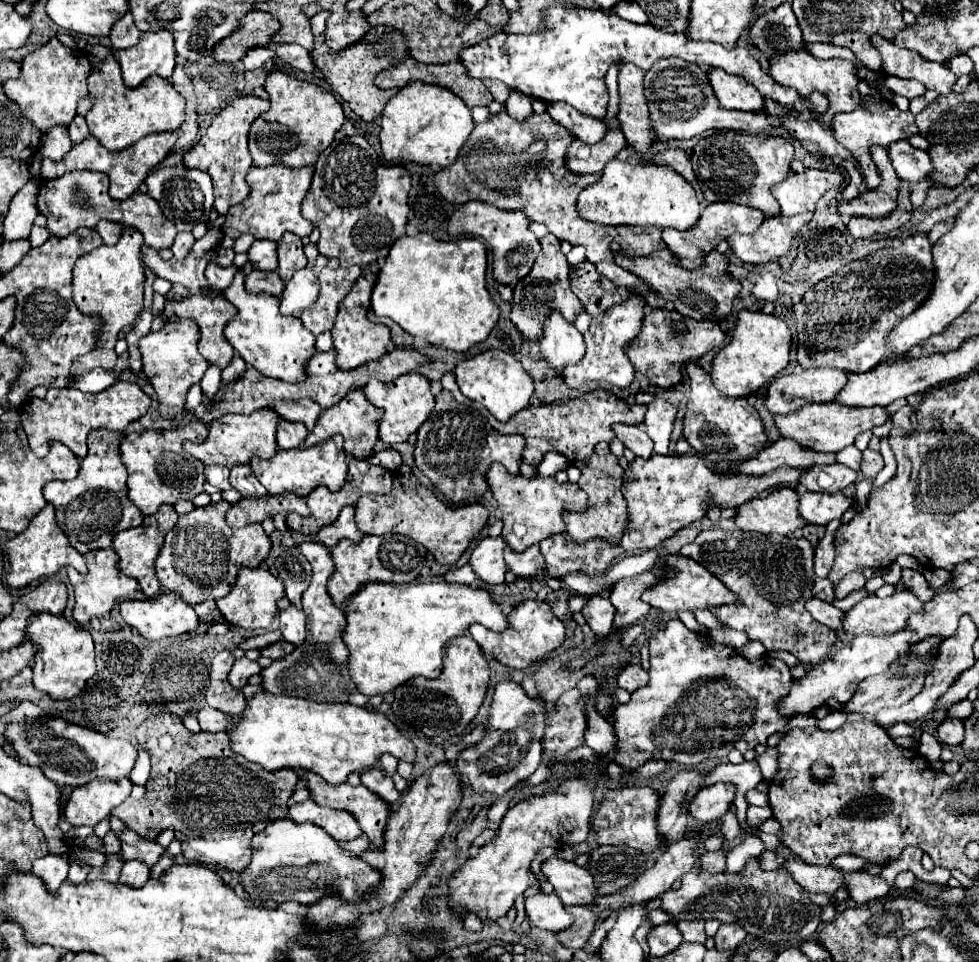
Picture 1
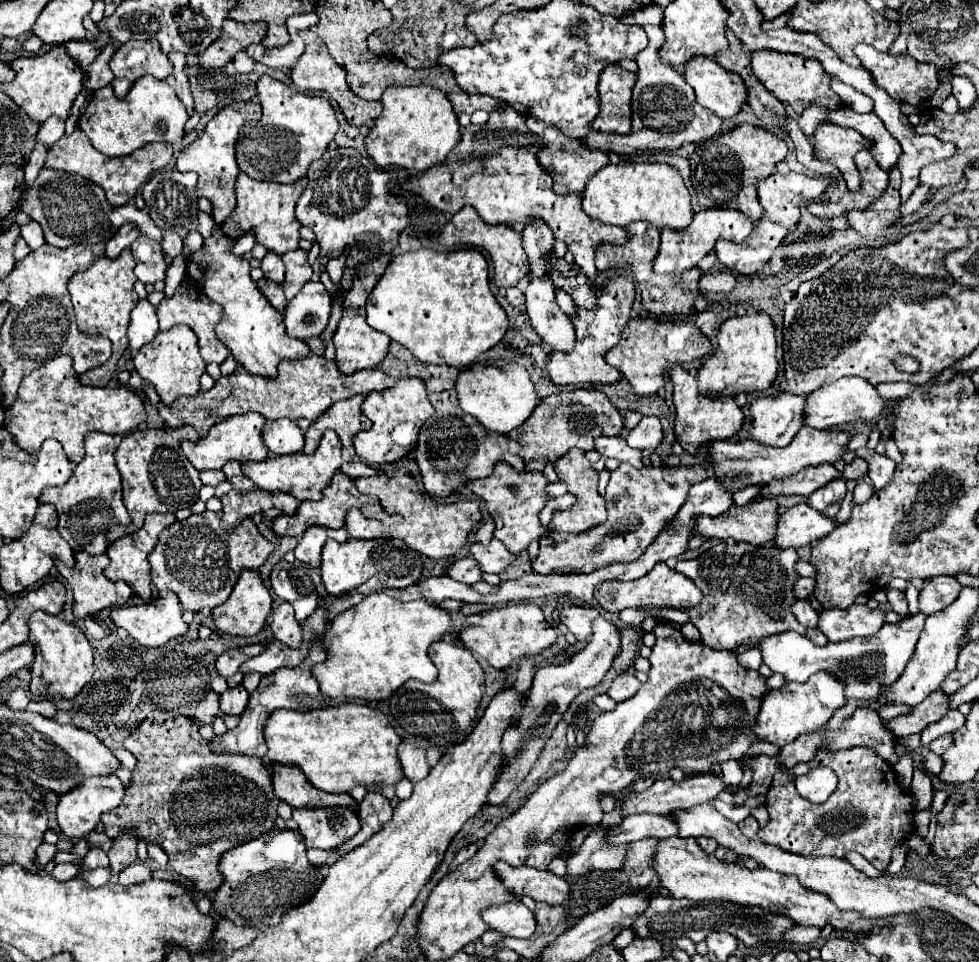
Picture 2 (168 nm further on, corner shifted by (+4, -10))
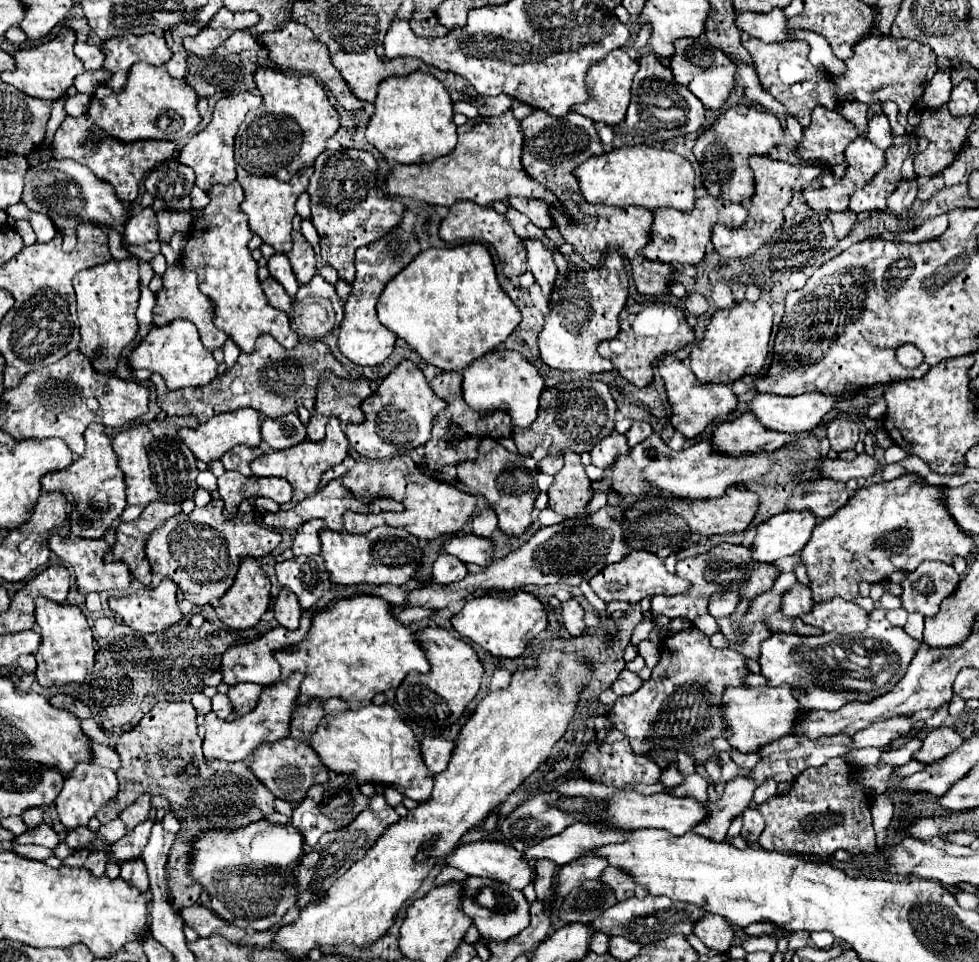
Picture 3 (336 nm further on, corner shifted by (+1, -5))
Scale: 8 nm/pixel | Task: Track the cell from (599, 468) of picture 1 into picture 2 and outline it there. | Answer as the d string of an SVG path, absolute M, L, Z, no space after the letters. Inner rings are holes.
M570 449L564 457L560 457L554 463L554 469L560 477L560 481L564 481L568 485L568 491L576 495L576 503L566 509L566 511L558 511L554 513L552 521L550 521L550 531L568 531L568 533L582 533L586 529L592 529L596 525L606 523L606 505L604 505L604 497L598 493L598 471L594 469L594 465L588 461L586 453L582 449Z

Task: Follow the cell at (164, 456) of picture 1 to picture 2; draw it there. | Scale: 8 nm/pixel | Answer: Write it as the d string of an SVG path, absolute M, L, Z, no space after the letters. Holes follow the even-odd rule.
M192 427L138 429L120 441L114 457L122 475L122 499L132 517L132 531L140 529L148 513L176 513L178 509L190 509L198 501L202 483L198 471L190 465L184 453L180 453L180 443L184 439L196 441L198 435Z

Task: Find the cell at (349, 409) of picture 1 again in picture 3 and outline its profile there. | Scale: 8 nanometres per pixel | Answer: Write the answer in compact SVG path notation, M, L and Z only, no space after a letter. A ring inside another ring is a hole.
M323 372L317 388L317 402L315 412L307 424L307 438L313 442L323 440L325 436L325 422L329 416L339 418L341 422L355 422L363 420L363 412L359 408L361 400L365 400L375 390L375 382L369 378L339 378L333 372Z

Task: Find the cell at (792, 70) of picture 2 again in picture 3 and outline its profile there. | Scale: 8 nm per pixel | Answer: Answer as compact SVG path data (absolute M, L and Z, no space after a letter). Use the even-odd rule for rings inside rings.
M745 38L743 46L747 48L747 52L751 54L751 60L755 64L757 76L759 76L759 84L765 92L769 92L775 100L779 100L787 112L791 116L795 116L799 120L801 126L807 126L811 120L811 110L815 106L825 106L825 108L835 108L837 106L837 98L833 94L831 88L831 80L823 74L823 70L815 68L813 64L809 64L809 44L805 40L791 40L791 42L773 42L773 44L765 44L759 38Z

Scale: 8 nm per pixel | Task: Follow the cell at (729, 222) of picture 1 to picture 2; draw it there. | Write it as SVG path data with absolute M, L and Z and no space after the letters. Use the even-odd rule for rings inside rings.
M706 209L694 215L694 221L688 225L688 229L682 231L672 231L672 229L662 229L662 243L660 243L660 253L654 259L654 271L664 275L664 273L678 273L696 267L696 263L708 255L718 239L726 239L732 243L742 243L754 229L754 223L740 211L736 209Z

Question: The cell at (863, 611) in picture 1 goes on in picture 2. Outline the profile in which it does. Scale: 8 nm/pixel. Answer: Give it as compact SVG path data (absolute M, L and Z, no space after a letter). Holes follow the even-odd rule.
M850 605L848 609L824 609L820 613L822 633L828 641L840 643L852 637L870 637L880 631L884 625L886 611L882 607L870 609L868 605Z

